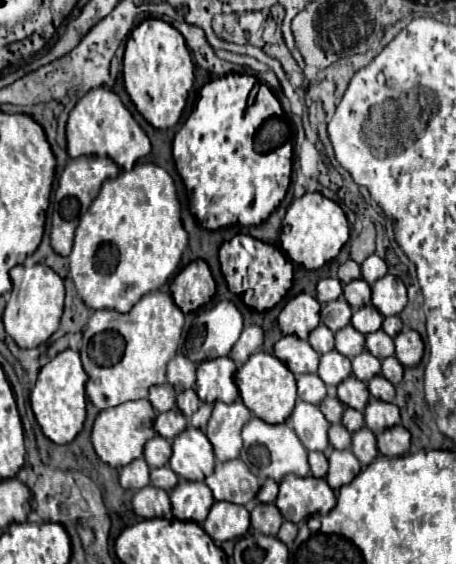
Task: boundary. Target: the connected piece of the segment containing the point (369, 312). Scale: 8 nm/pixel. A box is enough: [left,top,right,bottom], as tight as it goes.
[351,306,383,334]

